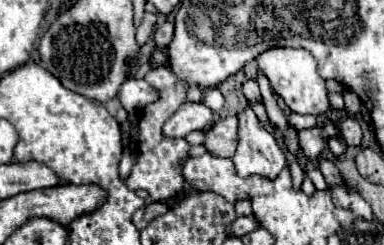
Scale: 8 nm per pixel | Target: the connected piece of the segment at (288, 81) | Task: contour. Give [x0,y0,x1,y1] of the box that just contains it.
[257,48,331,114]

